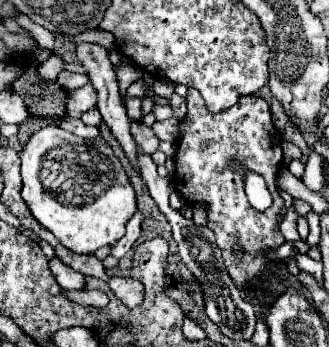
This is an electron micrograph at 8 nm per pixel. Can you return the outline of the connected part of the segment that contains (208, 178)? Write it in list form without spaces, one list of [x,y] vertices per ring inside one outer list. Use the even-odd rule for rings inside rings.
[[[188,89],[184,99],[186,99],[188,113],[186,113],[186,119],[180,123],[180,135],[178,135],[178,141],[176,141],[176,155],[174,155],[176,175],[172,177],[174,189],[190,205],[206,203],[204,205],[204,209],[208,213],[206,225],[214,231],[216,245],[222,251],[224,269],[228,271],[228,275],[232,275],[232,281],[236,283],[236,287],[242,287],[242,291],[260,291],[260,289],[266,287],[266,281],[268,281],[268,277],[264,277],[268,273],[268,263],[274,261],[274,259],[268,257],[268,251],[278,249],[286,241],[282,237],[282,233],[278,231],[284,201],[282,201],[282,197],[276,189],[276,177],[278,177],[278,171],[280,171],[280,165],[282,165],[282,137],[274,129],[270,105],[268,105],[266,99],[262,99],[258,95],[248,95],[248,97],[240,97],[240,101],[226,111],[208,113],[202,95],[196,89]],[[232,161],[238,161],[246,171],[258,173],[266,179],[268,191],[274,197],[274,203],[272,203],[270,209],[256,211],[256,209],[250,207],[250,203],[246,199],[246,193],[244,193],[244,177],[242,177],[242,173],[236,173],[232,169]]]

